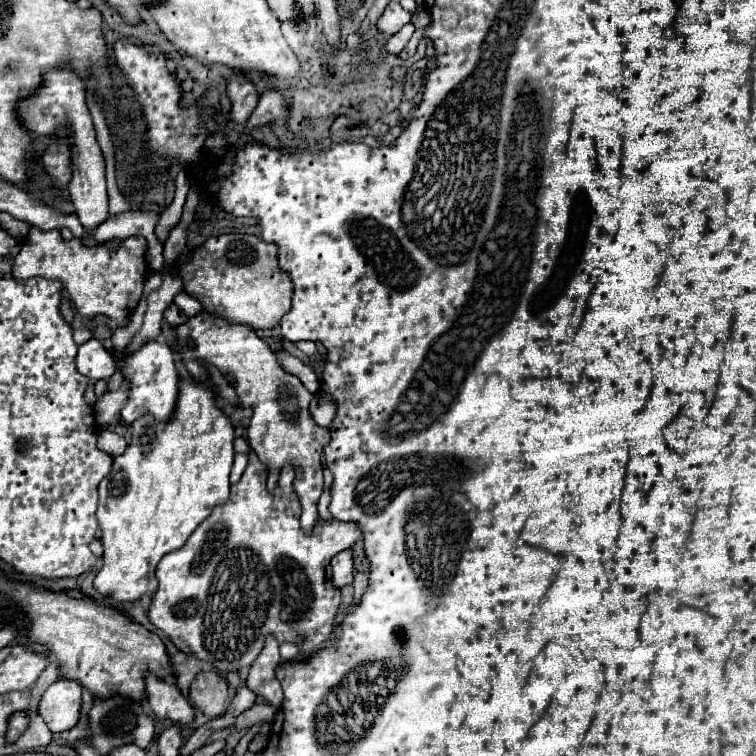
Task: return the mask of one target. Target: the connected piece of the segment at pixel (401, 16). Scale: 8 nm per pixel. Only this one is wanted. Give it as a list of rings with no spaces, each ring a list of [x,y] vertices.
[[[390,2],[378,20],[378,30],[386,34],[396,34],[410,20],[412,20],[410,12],[406,12],[398,2]]]

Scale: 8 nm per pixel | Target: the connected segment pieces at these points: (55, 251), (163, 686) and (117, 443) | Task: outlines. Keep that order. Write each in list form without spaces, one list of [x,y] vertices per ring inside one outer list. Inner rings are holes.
[[[30,228],[14,260],[12,276],[20,280],[28,280],[34,276],[60,280],[78,314],[88,318],[92,318],[94,314],[104,314],[122,324],[132,314],[134,304],[138,304],[142,296],[142,286],[148,274],[144,254],[146,240],[142,236],[130,236],[126,240],[120,240],[118,248],[112,250],[106,244],[86,246],[80,238],[64,240],[60,236],[60,230],[44,232],[40,228]]]
[[[146,676],[146,692],[148,692],[148,706],[154,714],[172,720],[180,728],[188,728],[194,722],[194,708],[192,704],[180,694],[180,690],[156,676]]]
[[[100,432],[98,434],[98,448],[110,456],[120,456],[126,450],[126,440],[114,432]]]

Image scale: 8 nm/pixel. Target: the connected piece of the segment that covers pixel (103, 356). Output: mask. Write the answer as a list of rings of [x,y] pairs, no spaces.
[[[88,340],[78,348],[76,368],[90,380],[100,380],[100,378],[106,380],[114,374],[116,364],[112,354],[98,340]]]

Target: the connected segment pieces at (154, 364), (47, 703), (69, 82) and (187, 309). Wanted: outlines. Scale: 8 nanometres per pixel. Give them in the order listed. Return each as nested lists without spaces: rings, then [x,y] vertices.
[[[152,340],[146,346],[142,346],[138,352],[132,352],[130,356],[124,358],[122,372],[130,382],[130,398],[122,408],[122,418],[126,424],[132,424],[144,414],[154,416],[158,422],[168,422],[174,416],[180,376],[176,370],[174,352],[170,348],[164,348],[156,340]]]
[[[60,678],[42,694],[38,714],[44,718],[52,734],[72,730],[80,720],[82,686],[74,680]]]
[[[56,70],[44,76],[44,88],[20,108],[20,116],[24,116],[24,124],[38,136],[54,136],[58,128],[70,130],[70,152],[72,152],[72,178],[68,182],[70,200],[76,208],[76,214],[86,228],[94,228],[104,222],[108,216],[108,194],[106,194],[106,178],[104,178],[104,158],[102,150],[96,142],[96,132],[92,126],[92,118],[86,106],[84,82],[72,70]]]
[[[185,291],[180,292],[174,298],[174,303],[188,316],[192,317],[204,309],[200,302],[192,296],[188,295]]]

